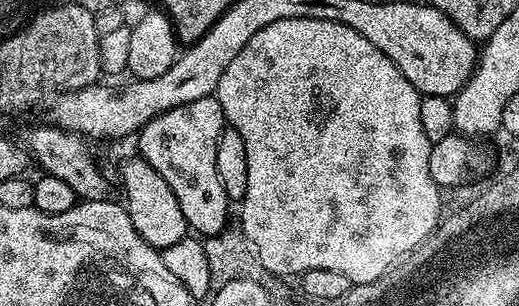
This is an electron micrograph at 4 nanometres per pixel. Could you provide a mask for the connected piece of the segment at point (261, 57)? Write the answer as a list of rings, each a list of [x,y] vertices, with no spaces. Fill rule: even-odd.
[[[286,18],[286,19],[285,19],[285,20],[283,20],[283,21],[282,21],[282,22],[270,22],[270,26],[266,26],[266,27],[265,27],[265,28],[263,28],[263,29],[262,29],[262,30],[258,30],[258,34],[254,34],[254,38],[250,38],[250,42],[246,42],[246,46],[242,46],[242,50],[238,50],[238,55],[237,55],[237,56],[235,56],[235,58],[234,58],[234,62],[230,62],[230,66],[226,66],[226,74],[222,74],[222,82],[218,82],[218,86],[217,86],[217,87],[216,87],[216,95],[215,95],[215,98],[216,98],[216,100],[217,100],[217,102],[218,102],[218,103],[220,103],[220,105],[221,105],[221,106],[222,106],[222,114],[223,114],[223,115],[224,115],[224,118],[225,118],[225,121],[226,121],[226,124],[227,124],[227,127],[229,127],[229,128],[233,128],[233,129],[234,129],[234,130],[238,130],[238,134],[242,134],[242,143],[243,143],[243,144],[245,144],[245,146],[246,146],[246,194],[245,194],[245,195],[244,195],[244,199],[243,199],[243,201],[242,201],[242,203],[241,203],[241,204],[240,204],[240,205],[239,205],[239,208],[240,208],[240,207],[241,207],[241,208],[240,208],[240,224],[241,224],[241,226],[242,226],[242,227],[244,227],[244,234],[243,234],[243,230],[242,230],[242,236],[245,236],[245,238],[246,238],[246,239],[248,239],[248,240],[249,240],[249,242],[247,242],[247,243],[248,243],[248,244],[249,244],[249,245],[251,245],[251,247],[252,247],[252,248],[253,248],[253,249],[256,249],[256,251],[257,251],[257,252],[258,252],[258,254],[262,254],[262,255],[263,255],[263,259],[262,259],[262,264],[263,264],[263,265],[264,265],[264,266],[265,266],[265,268],[266,268],[266,269],[268,269],[268,270],[269,270],[269,271],[270,271],[270,272],[272,272],[272,273],[273,273],[273,275],[274,275],[274,276],[276,276],[276,277],[279,277],[279,278],[295,278],[295,277],[297,277],[297,276],[299,276],[299,275],[301,275],[301,274],[303,274],[303,273],[306,273],[306,272],[309,272],[309,271],[310,271],[310,270],[320,270],[320,269],[322,269],[322,270],[335,270],[335,271],[342,271],[342,272],[347,272],[347,273],[348,273],[348,276],[353,276],[353,277],[355,277],[355,281],[356,281],[356,283],[358,283],[358,284],[360,284],[360,283],[366,283],[366,282],[373,282],[373,280],[374,280],[374,278],[376,278],[376,277],[377,277],[377,276],[380,276],[380,272],[382,272],[382,271],[384,271],[384,268],[386,268],[386,267],[387,267],[387,266],[388,266],[388,264],[391,264],[391,263],[392,263],[392,260],[394,260],[394,261],[395,261],[395,262],[397,262],[397,263],[399,263],[399,264],[400,264],[400,263],[401,263],[401,261],[403,261],[403,260],[404,260],[404,259],[405,259],[405,256],[408,256],[408,257],[411,257],[411,256],[412,256],[412,255],[413,255],[413,252],[414,252],[414,251],[413,251],[413,249],[412,249],[412,244],[416,244],[416,242],[417,242],[417,240],[420,240],[420,237],[421,237],[421,236],[424,236],[424,234],[425,234],[425,233],[426,233],[426,232],[428,232],[428,229],[429,229],[429,228],[430,228],[430,227],[432,227],[432,223],[433,223],[433,221],[434,221],[434,220],[435,220],[435,219],[436,219],[436,210],[437,210],[437,208],[438,208],[438,207],[439,207],[439,206],[440,206],[440,205],[441,205],[441,204],[442,204],[442,198],[440,198],[440,195],[442,195],[442,189],[441,189],[441,187],[440,187],[440,185],[439,185],[439,184],[436,184],[436,183],[435,183],[435,182],[434,182],[434,178],[432,178],[432,177],[431,177],[431,176],[430,176],[430,150],[431,150],[431,149],[432,149],[432,145],[433,145],[433,141],[430,141],[430,140],[428,140],[428,139],[427,139],[427,138],[426,138],[426,130],[424,130],[424,129],[423,129],[423,128],[422,128],[422,106],[421,106],[421,105],[420,105],[420,97],[421,97],[421,95],[422,95],[422,93],[420,93],[420,91],[419,91],[419,90],[418,90],[418,89],[417,89],[417,88],[415,88],[415,86],[413,86],[413,84],[411,84],[411,83],[410,83],[410,81],[409,81],[409,80],[408,80],[408,79],[407,79],[407,78],[406,78],[406,74],[402,74],[402,70],[398,70],[398,66],[394,66],[394,62],[390,62],[390,58],[386,58],[386,54],[382,54],[382,50],[378,50],[378,46],[374,46],[374,42],[370,42],[370,41],[369,41],[369,40],[368,40],[368,39],[366,39],[366,38],[362,38],[362,34],[358,34],[358,30],[350,30],[350,26],[342,26],[342,22],[326,22],[326,21],[325,21],[325,20],[323,20],[323,19],[322,19],[322,18]]]

